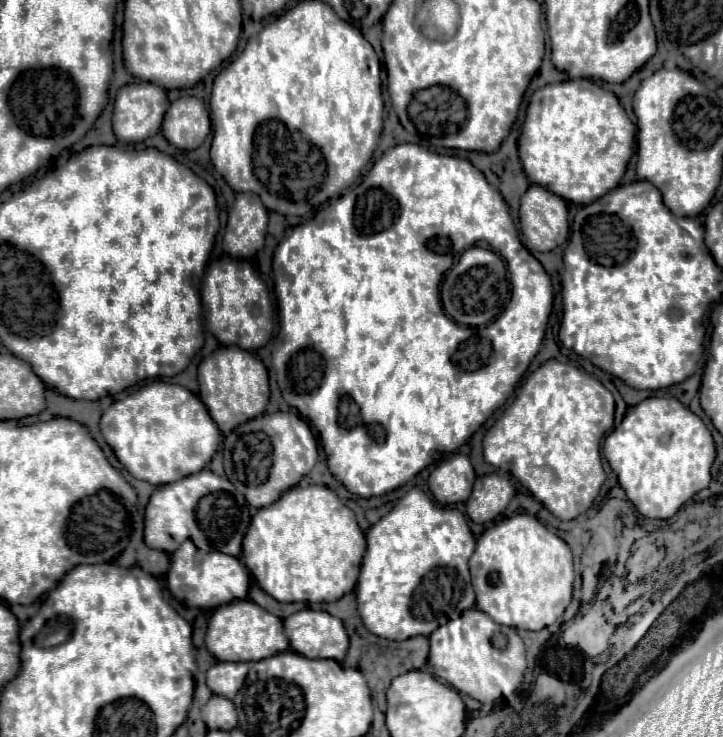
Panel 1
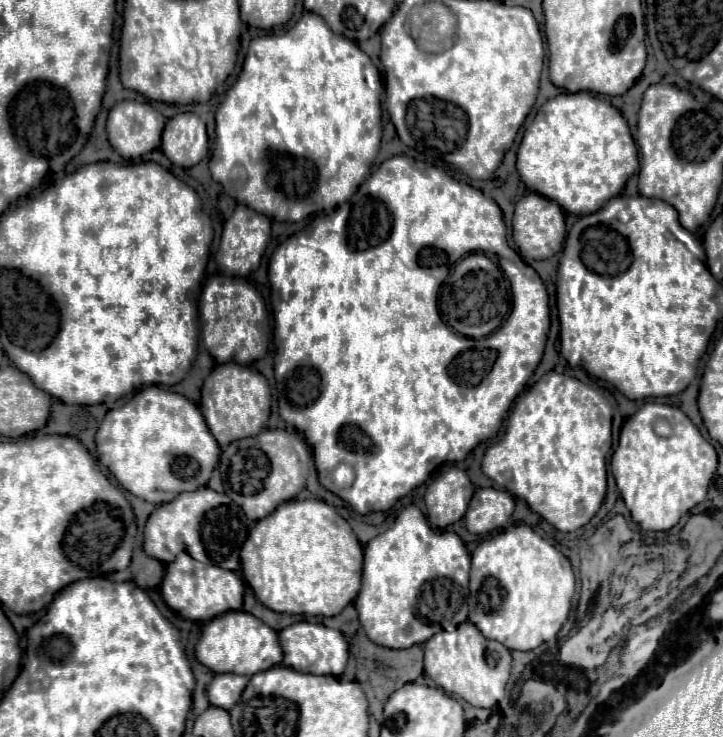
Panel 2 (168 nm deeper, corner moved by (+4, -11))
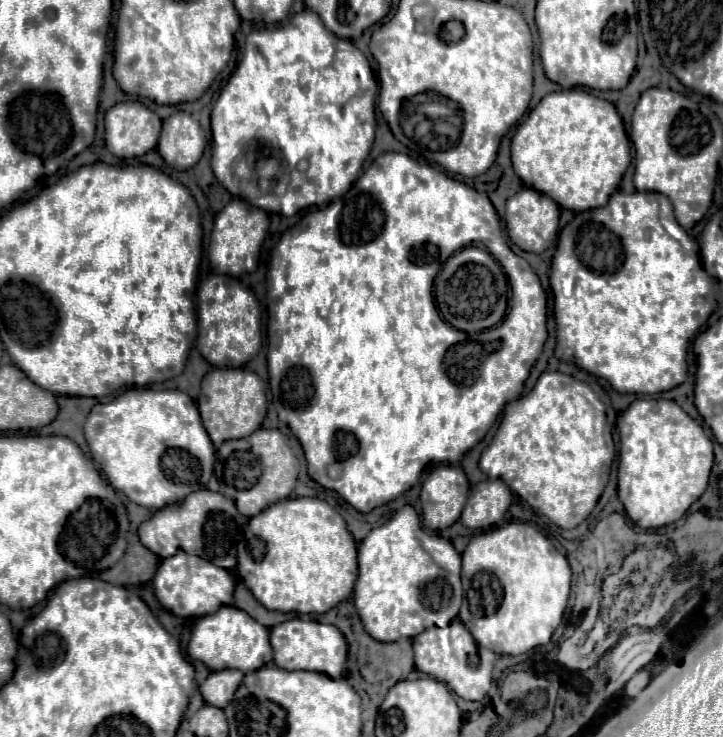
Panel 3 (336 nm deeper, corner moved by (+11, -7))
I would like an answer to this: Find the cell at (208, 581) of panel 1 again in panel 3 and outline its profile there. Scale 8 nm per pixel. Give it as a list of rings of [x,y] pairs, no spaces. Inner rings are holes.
[[[178,551],[164,559],[154,575],[154,593],[160,605],[178,617],[202,617],[216,613],[222,605],[232,605],[234,579],[222,567],[208,563],[206,559]]]

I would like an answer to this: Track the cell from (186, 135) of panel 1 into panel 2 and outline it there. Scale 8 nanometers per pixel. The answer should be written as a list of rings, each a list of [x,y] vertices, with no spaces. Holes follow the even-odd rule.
[[[189,111],[177,113],[165,125],[161,149],[171,159],[173,165],[179,167],[197,165],[209,149],[205,123],[195,113]]]

